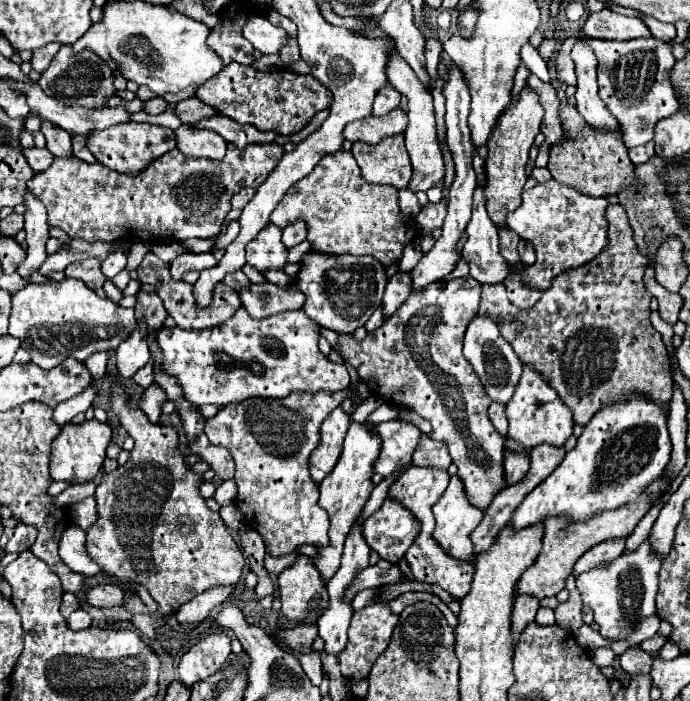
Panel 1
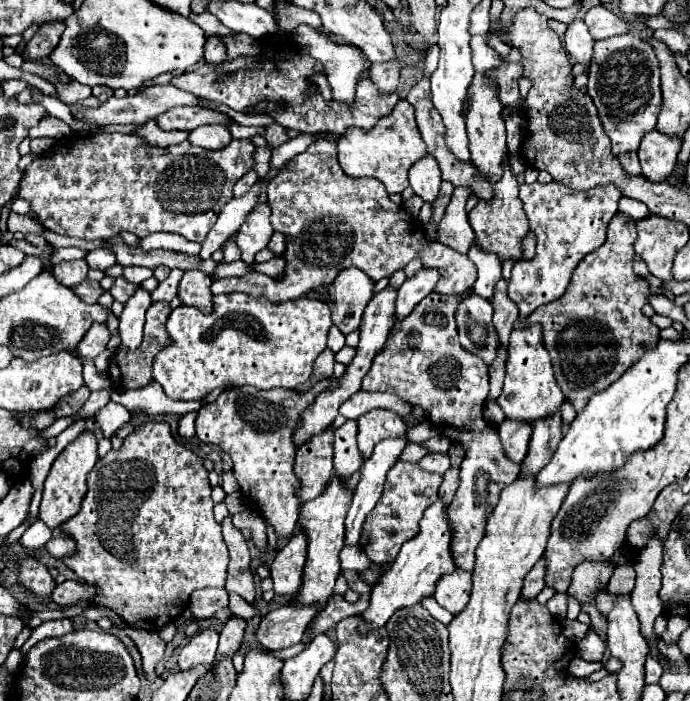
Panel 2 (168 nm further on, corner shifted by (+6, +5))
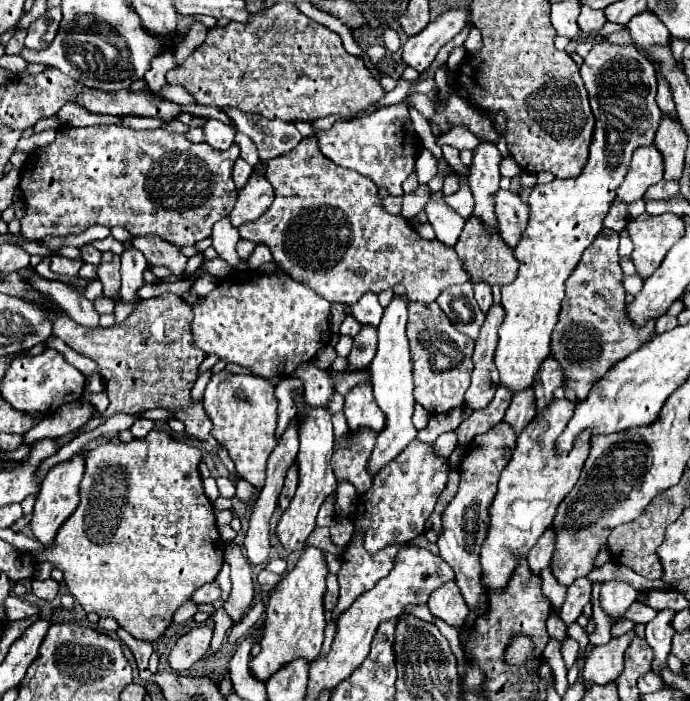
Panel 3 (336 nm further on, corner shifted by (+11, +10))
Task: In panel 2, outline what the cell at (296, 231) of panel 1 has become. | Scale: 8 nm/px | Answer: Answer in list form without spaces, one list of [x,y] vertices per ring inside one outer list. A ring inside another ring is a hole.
[[[273,233],[273,237],[271,237],[271,241],[269,241],[269,249],[275,253],[275,255],[283,255],[283,251],[285,251],[285,245],[287,245],[287,239],[285,239],[285,235],[283,233]]]

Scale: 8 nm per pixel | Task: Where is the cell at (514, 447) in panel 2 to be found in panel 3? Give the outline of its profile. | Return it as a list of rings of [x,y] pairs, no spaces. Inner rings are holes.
[[[526,388],[524,392],[516,392],[516,396],[512,398],[504,422],[508,422],[514,428],[514,432],[520,434],[534,416],[536,416],[536,396],[532,388]]]

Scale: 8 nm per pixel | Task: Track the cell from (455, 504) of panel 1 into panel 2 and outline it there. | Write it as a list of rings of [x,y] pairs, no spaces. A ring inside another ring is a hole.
[[[439,497],[425,511],[423,519],[419,523],[419,535],[415,535],[401,547],[401,551],[399,551],[397,559],[393,561],[393,565],[389,567],[389,571],[373,587],[371,605],[363,613],[365,621],[369,623],[369,629],[383,627],[397,609],[411,607],[411,605],[419,603],[421,597],[433,595],[435,583],[439,581],[439,577],[445,573],[453,573],[457,569],[457,565],[453,561],[453,553],[451,553],[451,537],[453,537],[453,529],[449,527],[449,519],[447,519],[447,505]]]

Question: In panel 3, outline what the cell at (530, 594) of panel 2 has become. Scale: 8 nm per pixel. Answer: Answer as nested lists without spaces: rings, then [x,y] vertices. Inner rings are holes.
[[[550,526],[550,528],[540,536],[540,540],[532,546],[532,552],[528,552],[528,564],[530,564],[530,568],[532,568],[534,574],[538,574],[542,568],[550,566],[552,552],[554,552],[554,544],[556,544],[556,532],[554,532],[554,528]]]

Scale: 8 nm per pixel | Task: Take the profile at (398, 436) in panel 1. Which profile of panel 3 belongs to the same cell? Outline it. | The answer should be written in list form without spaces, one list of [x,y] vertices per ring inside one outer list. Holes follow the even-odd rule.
[[[368,382],[354,386],[344,396],[344,414],[346,414],[348,426],[352,430],[358,430],[360,426],[368,426],[368,428],[380,432],[380,430],[384,430],[384,424],[386,424],[386,416],[376,406],[372,386]]]

